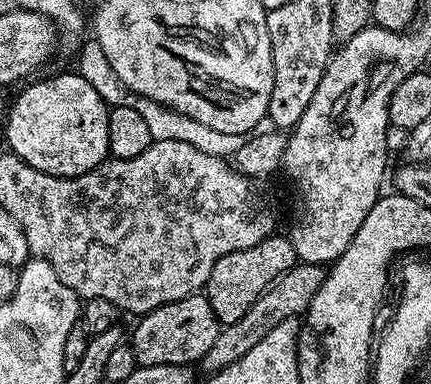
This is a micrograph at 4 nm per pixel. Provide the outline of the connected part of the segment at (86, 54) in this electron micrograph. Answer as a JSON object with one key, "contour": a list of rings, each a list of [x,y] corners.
{"contour":[[[89,38],[89,41],[87,40],[80,45],[80,48],[82,48],[81,53],[77,56],[76,71],[83,78],[87,78],[87,83],[95,90],[95,94],[99,94],[99,98],[103,98],[106,104],[110,106],[131,106],[135,110],[139,110],[139,114],[147,122],[147,127],[151,130],[154,140],[187,142],[187,146],[195,146],[195,150],[201,150],[203,154],[229,158],[239,150],[241,140],[251,142],[252,139],[259,138],[260,135],[271,134],[277,130],[271,117],[267,115],[246,133],[219,134],[219,130],[211,130],[211,126],[203,126],[203,122],[195,122],[191,118],[187,118],[187,114],[179,114],[173,108],[164,108],[163,105],[156,104],[153,100],[137,96],[119,82],[119,78],[107,62],[107,54],[103,54],[103,46],[99,46],[97,39]]]}

